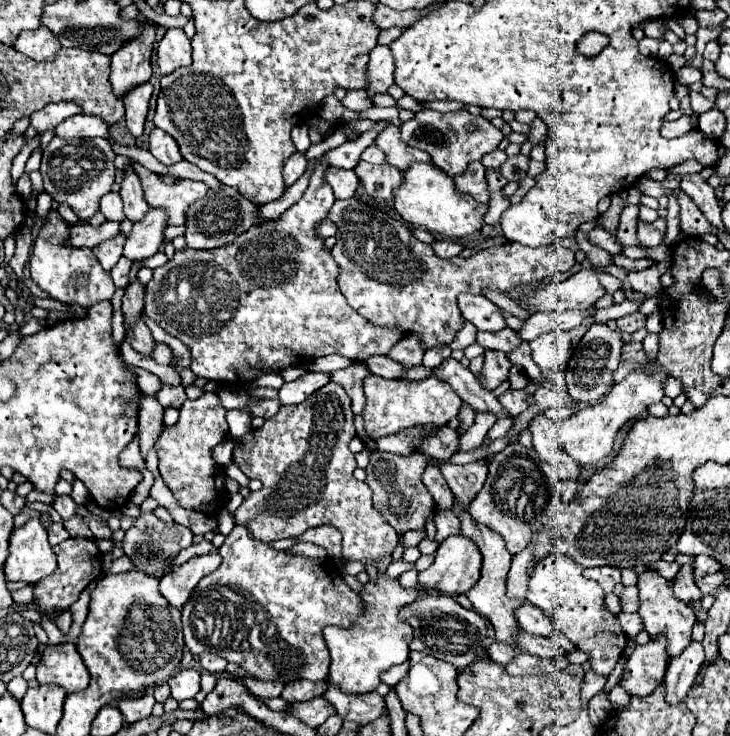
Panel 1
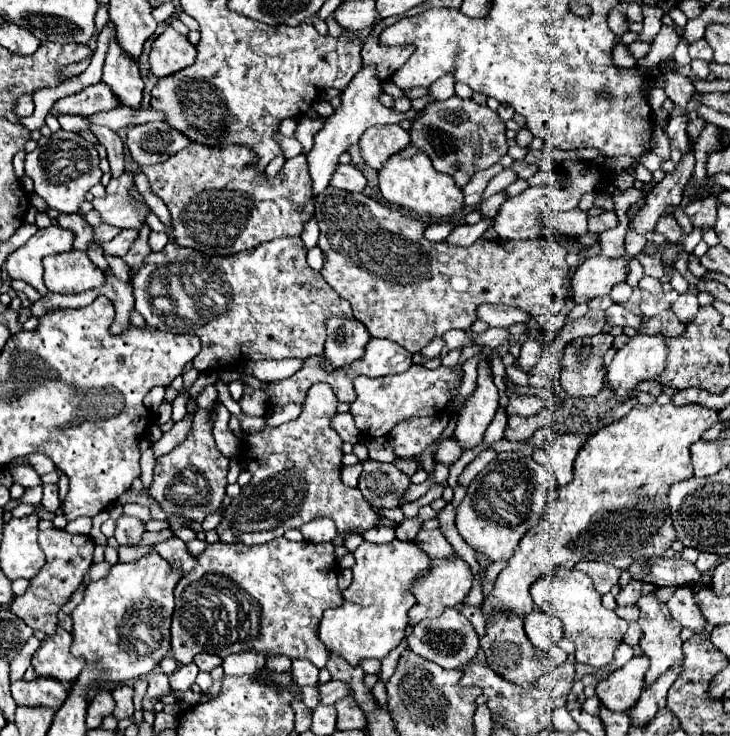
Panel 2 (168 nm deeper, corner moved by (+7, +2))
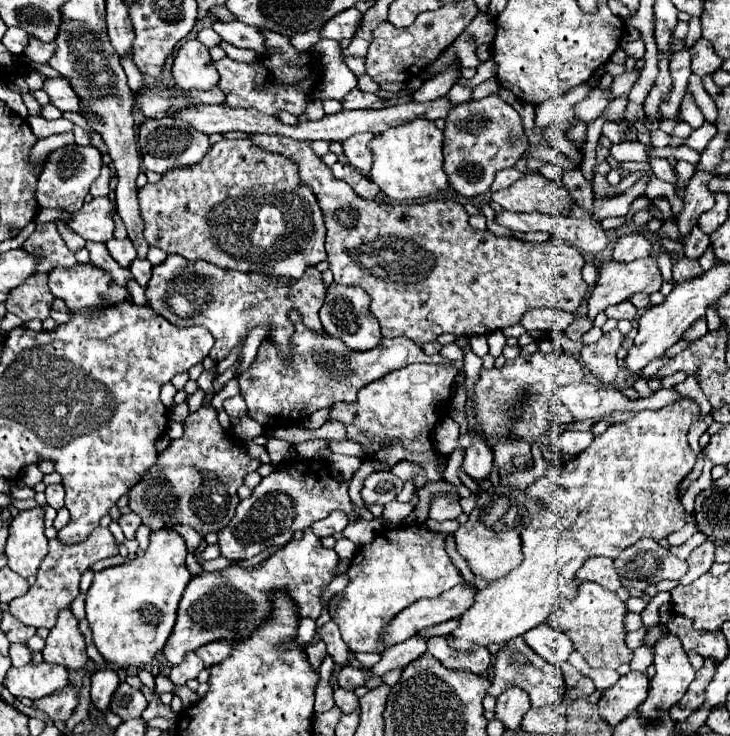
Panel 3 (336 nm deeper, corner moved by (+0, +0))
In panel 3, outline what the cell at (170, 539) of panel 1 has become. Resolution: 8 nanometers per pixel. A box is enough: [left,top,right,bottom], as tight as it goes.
[119,512,141,540]

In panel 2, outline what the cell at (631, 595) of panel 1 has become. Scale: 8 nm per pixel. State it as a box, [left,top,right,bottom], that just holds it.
[616,580,656,606]

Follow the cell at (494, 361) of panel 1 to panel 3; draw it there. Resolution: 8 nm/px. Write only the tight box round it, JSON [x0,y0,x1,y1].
[463,430,493,480]

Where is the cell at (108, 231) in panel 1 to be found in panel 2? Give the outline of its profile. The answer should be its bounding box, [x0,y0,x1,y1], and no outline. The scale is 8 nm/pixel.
[4,224,74,296]

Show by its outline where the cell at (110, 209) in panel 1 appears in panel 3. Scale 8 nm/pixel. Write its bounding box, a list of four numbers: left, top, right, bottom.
[91,165,110,196]

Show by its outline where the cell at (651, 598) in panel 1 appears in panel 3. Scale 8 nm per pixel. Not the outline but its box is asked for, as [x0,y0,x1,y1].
[639,632,695,720]

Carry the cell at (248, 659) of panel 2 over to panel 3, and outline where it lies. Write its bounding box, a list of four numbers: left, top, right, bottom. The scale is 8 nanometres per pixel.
[295,618,315,646]

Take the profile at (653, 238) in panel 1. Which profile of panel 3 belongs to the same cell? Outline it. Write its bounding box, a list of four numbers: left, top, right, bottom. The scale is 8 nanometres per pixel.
[683,226,709,258]

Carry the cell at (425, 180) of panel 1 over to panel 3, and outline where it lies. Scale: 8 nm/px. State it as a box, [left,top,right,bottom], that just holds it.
[369,120,449,202]

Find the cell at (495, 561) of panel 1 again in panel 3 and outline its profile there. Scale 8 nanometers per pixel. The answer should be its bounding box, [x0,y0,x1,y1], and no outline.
[487,636,565,708]

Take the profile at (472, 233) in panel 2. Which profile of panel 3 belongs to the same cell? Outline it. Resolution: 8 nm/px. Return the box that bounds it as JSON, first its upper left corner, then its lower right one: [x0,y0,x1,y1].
[495,212,609,254]

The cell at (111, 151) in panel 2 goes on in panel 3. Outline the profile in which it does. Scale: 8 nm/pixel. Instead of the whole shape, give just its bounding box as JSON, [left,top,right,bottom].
[43,78,83,116]

